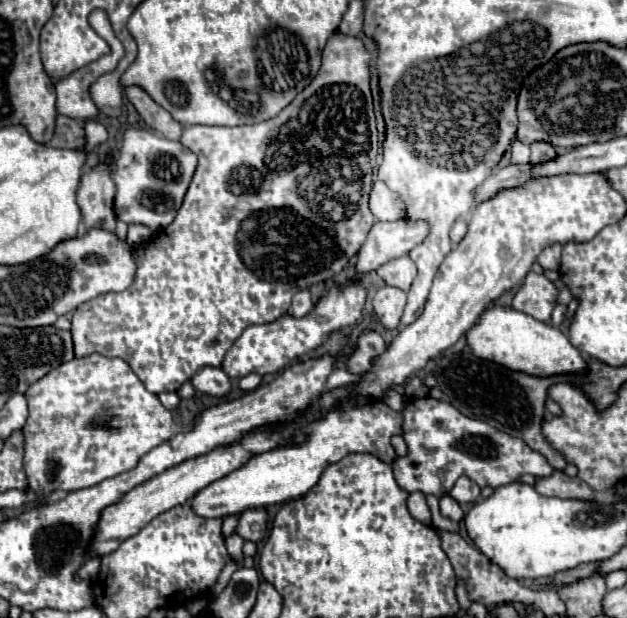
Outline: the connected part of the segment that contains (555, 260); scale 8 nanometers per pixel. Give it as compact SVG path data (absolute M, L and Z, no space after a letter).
M554 244L554 246L544 248L540 252L540 256L538 256L538 264L544 270L558 270L560 268L560 250L562 250L560 244Z

